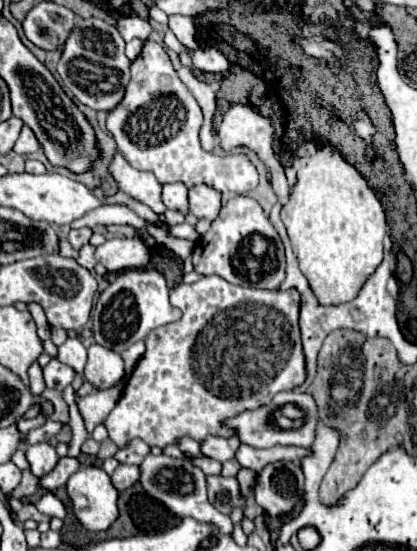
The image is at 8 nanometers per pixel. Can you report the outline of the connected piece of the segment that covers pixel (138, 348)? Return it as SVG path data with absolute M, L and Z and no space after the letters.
M143 340L141 342L135 342L133 346L129 346L129 350L123 350L121 352L121 358L125 360L125 372L127 374L133 372L135 364L143 358L143 354L145 354L145 342Z

